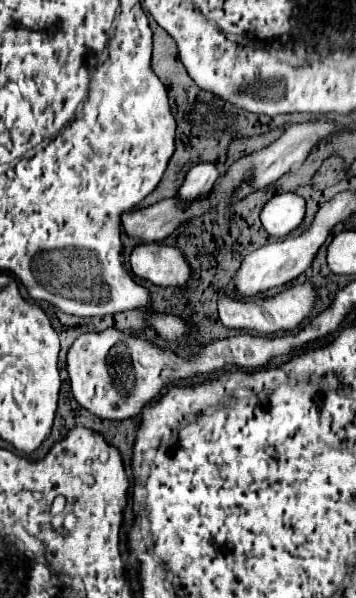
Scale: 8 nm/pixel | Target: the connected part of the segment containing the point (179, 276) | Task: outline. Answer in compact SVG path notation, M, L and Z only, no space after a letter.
M156 242L136 246L130 254L130 268L136 278L164 288L184 288L192 272L180 248Z

